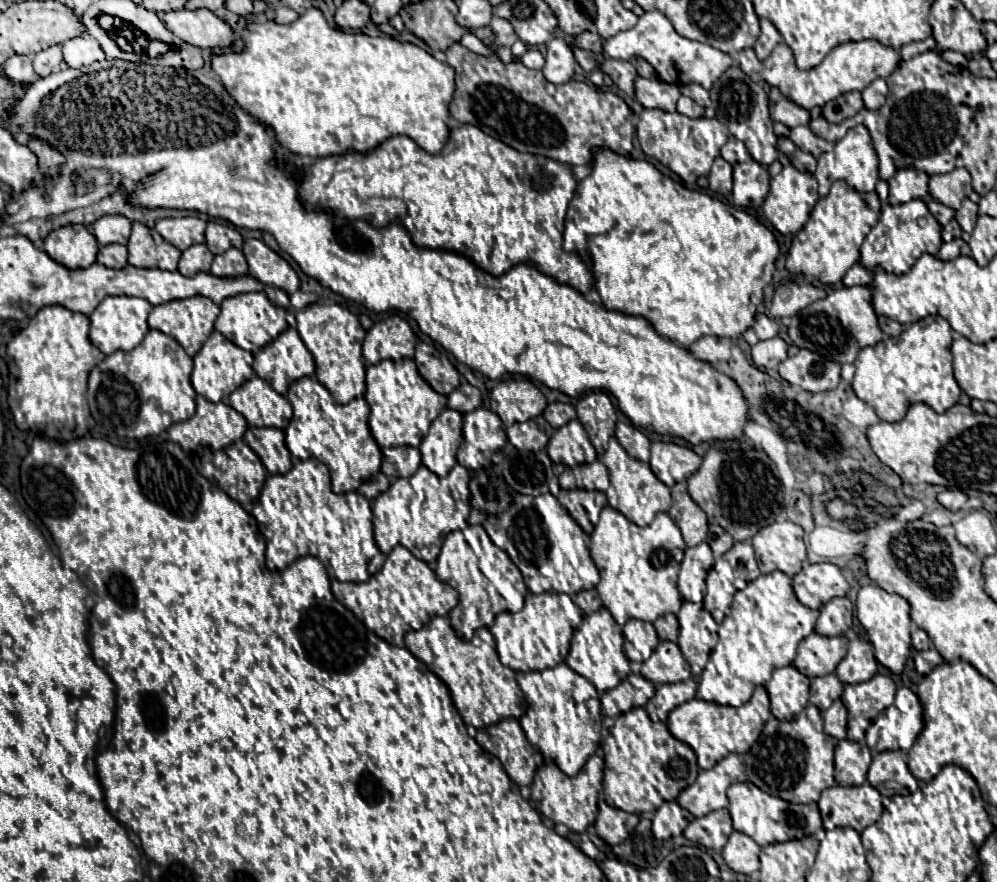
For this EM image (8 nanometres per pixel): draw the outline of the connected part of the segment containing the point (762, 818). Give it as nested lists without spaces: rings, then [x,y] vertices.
[[[732,783],[728,787],[728,799],[730,799],[730,815],[734,821],[734,829],[740,833],[750,835],[760,847],[780,843],[780,841],[792,841],[796,837],[806,837],[802,833],[804,825],[794,821],[794,813],[790,811],[790,803],[782,801],[780,797],[772,797],[764,791],[760,791],[754,783]]]

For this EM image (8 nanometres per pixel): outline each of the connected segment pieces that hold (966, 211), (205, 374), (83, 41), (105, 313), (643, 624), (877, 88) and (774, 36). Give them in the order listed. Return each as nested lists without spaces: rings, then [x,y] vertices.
[[[964,199],[962,207],[956,211],[956,221],[960,223],[960,227],[966,233],[972,233],[974,225],[976,225],[976,219],[978,219],[978,205],[972,203],[970,199]]]
[[[214,331],[208,341],[202,345],[202,349],[194,357],[194,371],[192,371],[192,387],[198,395],[206,397],[212,403],[226,401],[230,393],[234,393],[244,381],[252,379],[254,371],[250,361],[246,359],[246,351],[228,341],[220,331]]]
[[[88,35],[64,41],[62,51],[64,51],[64,61],[70,67],[84,67],[84,65],[92,65],[94,61],[106,59],[100,43]]]
[[[106,297],[90,315],[90,341],[104,355],[110,355],[114,351],[132,351],[150,331],[146,323],[150,311],[152,305],[140,297]]]
[[[630,619],[624,625],[624,637],[624,652],[632,662],[647,660],[652,655],[652,651],[658,647],[658,643],[660,643],[654,625],[648,623],[648,621],[640,621],[640,619]]]
[[[876,79],[872,81],[864,91],[862,91],[862,99],[866,109],[880,109],[880,105],[884,105],[888,95],[888,87],[884,79]]]
[[[760,19],[760,35],[758,35],[756,45],[754,45],[758,59],[766,59],[778,43],[782,43],[782,35],[774,27],[774,23],[768,19]]]

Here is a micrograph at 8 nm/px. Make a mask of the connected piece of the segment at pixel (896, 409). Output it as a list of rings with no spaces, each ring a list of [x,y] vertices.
[[[928,315],[906,325],[898,337],[886,337],[872,347],[860,349],[854,365],[854,393],[868,403],[882,421],[896,423],[912,403],[926,403],[936,413],[948,411],[958,403],[960,387],[952,373],[952,327],[940,315]]]

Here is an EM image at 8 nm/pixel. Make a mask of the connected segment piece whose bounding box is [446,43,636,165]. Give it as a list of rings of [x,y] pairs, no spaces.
[[[460,43],[446,49],[446,63],[456,71],[450,115],[460,123],[476,125],[516,151],[544,155],[568,165],[590,165],[592,147],[608,147],[620,155],[632,151],[634,113],[624,99],[610,91],[580,81],[552,85],[542,71],[532,71],[520,63],[502,63],[498,55],[476,55]]]

